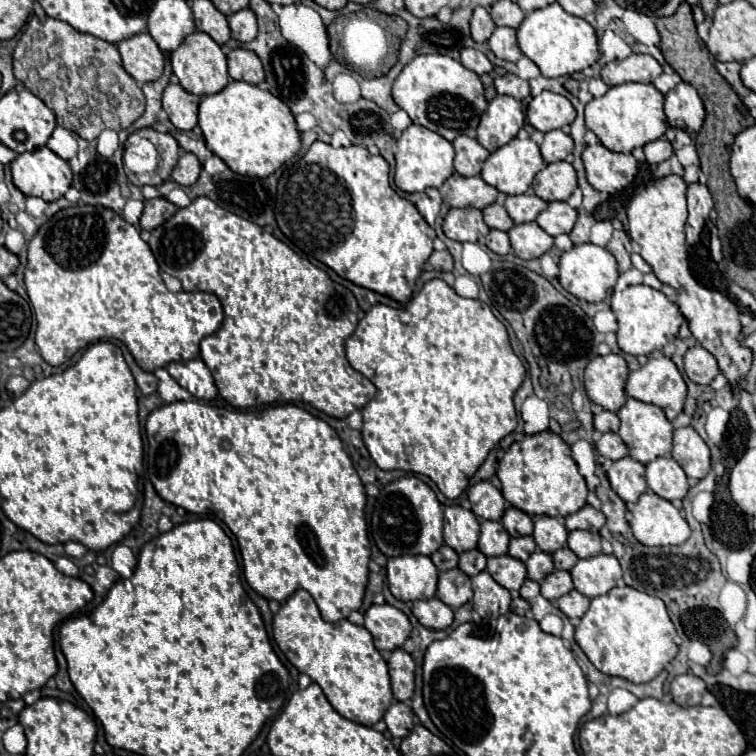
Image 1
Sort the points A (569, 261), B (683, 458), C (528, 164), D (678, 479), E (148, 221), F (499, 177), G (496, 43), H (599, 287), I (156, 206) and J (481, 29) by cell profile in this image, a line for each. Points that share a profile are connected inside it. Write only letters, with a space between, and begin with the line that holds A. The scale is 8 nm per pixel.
A H
B
C F
D
E I
G
J

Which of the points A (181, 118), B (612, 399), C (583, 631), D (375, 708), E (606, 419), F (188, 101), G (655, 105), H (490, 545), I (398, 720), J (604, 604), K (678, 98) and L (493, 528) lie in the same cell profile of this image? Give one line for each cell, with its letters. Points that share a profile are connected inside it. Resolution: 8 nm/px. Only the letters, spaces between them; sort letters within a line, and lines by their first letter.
A F
B
C J
D
E
G
H L
I
K

